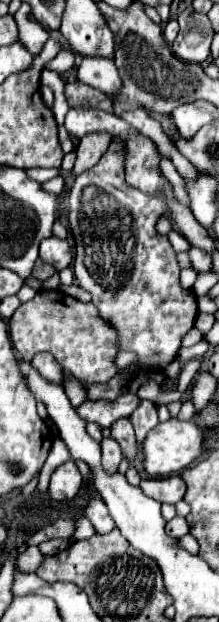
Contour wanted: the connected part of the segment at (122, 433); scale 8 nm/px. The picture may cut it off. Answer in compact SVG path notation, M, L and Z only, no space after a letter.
M120 418L120 422L116 422L116 426L112 426L112 438L118 440L118 444L128 460L134 460L138 456L138 442L136 442L134 428L128 418Z

